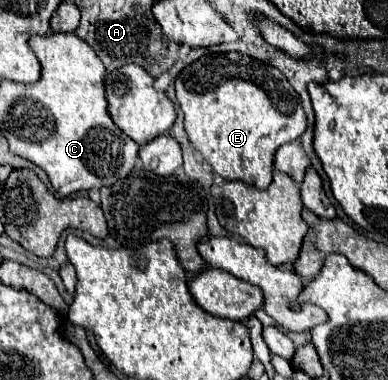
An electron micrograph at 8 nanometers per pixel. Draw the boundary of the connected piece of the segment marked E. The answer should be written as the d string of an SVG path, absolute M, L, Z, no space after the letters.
M208 54L182 70L176 78L176 98L184 110L184 126L192 146L204 160L226 180L242 180L260 190L268 188L274 172L274 154L282 144L300 138L308 126L300 98L290 82L274 66L260 62L248 54Z

